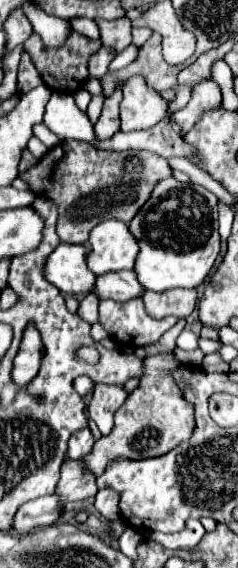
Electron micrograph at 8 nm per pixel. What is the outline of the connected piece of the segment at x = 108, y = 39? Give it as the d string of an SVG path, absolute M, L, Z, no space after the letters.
M122 17L118 21L106 21L106 19L96 19L96 25L100 29L102 35L102 43L116 47L116 51L120 53L122 49L126 49L132 41L130 37L130 19Z

